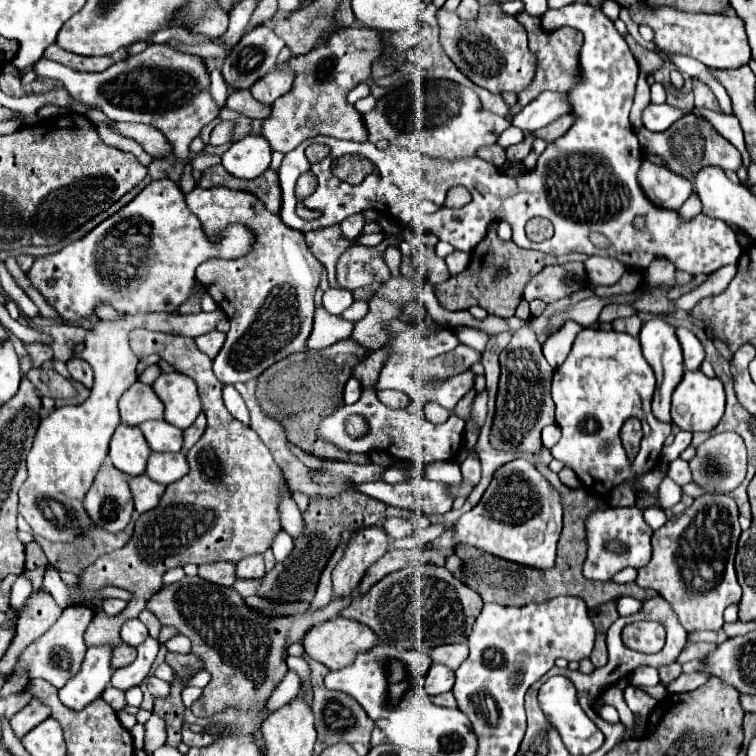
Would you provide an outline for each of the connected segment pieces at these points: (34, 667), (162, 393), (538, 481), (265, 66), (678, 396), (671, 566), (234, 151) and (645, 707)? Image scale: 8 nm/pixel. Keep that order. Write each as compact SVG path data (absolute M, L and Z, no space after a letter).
M72 605L68 607L58 621L44 633L40 639L36 639L26 651L22 653L20 661L16 663L16 671L28 669L30 677L48 677L48 681L68 681L76 671L80 671L80 663L86 655L86 643L84 643L84 631L90 625L90 617L84 617L84 607Z
M182 373L160 375L154 385L154 393L164 403L164 419L180 429L190 427L200 411L200 397L196 383Z
M526 459L500 467L480 503L454 525L456 545L470 545L488 555L514 561L532 569L550 569L562 531L562 503L558 491Z
M260 25L244 35L222 65L222 77L230 89L250 89L274 65L284 41L268 25Z
M686 371L672 395L672 423L682 431L712 431L724 415L724 387L720 379L710 379L702 371Z
M702 495L694 499L694 503L682 513L682 517L672 517L664 527L654 531L652 537L652 559L646 567L638 571L636 583L644 589L654 589L658 591L676 611L682 627L690 631L698 629L710 629L718 631L724 625L722 613L728 605L740 601L742 597L742 587L736 581L736 571L734 571L734 555L736 555L736 543L740 537L740 525L738 525L738 507L736 501L730 495Z
M246 135L222 155L222 165L234 177L256 179L270 167L270 155L270 143L262 135Z
M628 687L624 691L624 699L626 699L626 705L636 713L636 715L644 715L648 717L650 711L654 709L656 701L652 701L650 695L646 695L644 691L636 691L634 687Z

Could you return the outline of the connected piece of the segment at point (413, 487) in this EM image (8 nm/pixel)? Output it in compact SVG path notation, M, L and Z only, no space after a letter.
M414 477L410 481L400 481L400 483L372 481L372 483L362 483L356 489L392 507L422 511L426 515L446 513L452 509L452 501L454 501L452 497L446 495L442 483L420 479L420 477Z

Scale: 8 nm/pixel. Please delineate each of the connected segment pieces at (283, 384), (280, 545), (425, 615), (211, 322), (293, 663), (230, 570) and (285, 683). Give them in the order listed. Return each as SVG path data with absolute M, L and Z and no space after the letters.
M344 339L324 349L304 349L300 353L292 353L286 359L270 365L256 381L256 399L268 417L276 419L288 437L298 449L302 449L308 455L320 457L320 459L336 459L336 461L348 461L366 465L370 463L368 455L350 455L340 449L330 449L324 441L316 437L316 429L320 419L336 411L340 405L344 405L342 393L346 381L352 377L352 367L362 361L368 355L366 349L362 349L356 341Z
M280 531L280 533L276 533L276 539L274 539L274 543L272 543L270 549L274 551L276 561L282 563L282 561L292 553L292 547L294 547L292 537L290 537L286 531Z
M410 563L408 567L386 575L364 597L342 609L340 615L368 625L376 635L382 631L382 641L392 647L426 653L438 645L466 643L480 611L480 595L456 579L446 567Z
M216 309L214 313L198 313L198 315L180 315L180 313L144 313L144 315L120 315L120 319L116 321L98 321L90 333L86 335L86 347L82 353L72 353L72 357L84 359L92 365L94 372L94 383L90 399L84 401L82 405L74 407L62 407L52 411L46 419L42 419L38 433L34 437L34 445L28 453L28 479L24 481L24 485L20 487L20 503L18 503L18 513L28 521L28 525L32 527L32 531L48 541L74 541L80 533L88 531L92 527L92 521L88 517L88 513L82 507L84 495L88 493L88 487L92 485L92 479L96 477L96 471L102 467L102 463L106 461L108 455L108 443L114 434L114 429L120 423L120 415L118 415L118 399L120 395L136 381L136 365L138 365L138 357L132 353L130 345L128 345L128 333L130 329L136 327L144 327L150 331L160 331L160 333L174 333L174 335L184 335L184 337L198 337L204 333L214 331L216 323L220 319L224 319L226 315Z
M288 657L286 663L288 663L288 669L294 669L300 675L300 679L304 681L304 691L308 691L310 689L310 667L308 667L308 663L302 657Z
M210 563L210 565L200 565L198 575L204 581L216 583L220 587L230 587L236 581L236 571L234 563Z
M288 670L282 682L268 699L268 708L274 712L288 703L292 698L295 698L299 691L299 685L300 679L298 675L294 671Z

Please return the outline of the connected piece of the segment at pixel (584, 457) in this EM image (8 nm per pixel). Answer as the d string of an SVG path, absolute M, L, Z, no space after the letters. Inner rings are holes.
M592 327L582 329L574 339L568 359L552 377L556 425L562 431L562 439L550 449L552 457L570 467L584 487L590 487L602 497L622 483L634 485L640 481L640 475L659 465L660 453L668 437L666 431L652 429L646 421L646 413L650 413L648 401L652 399L654 387L656 379L652 367L644 359L636 337ZM630 417L638 417L646 433L632 465L620 441L620 429Z

